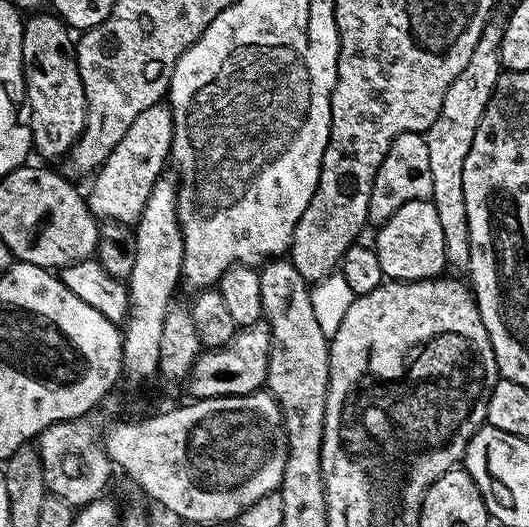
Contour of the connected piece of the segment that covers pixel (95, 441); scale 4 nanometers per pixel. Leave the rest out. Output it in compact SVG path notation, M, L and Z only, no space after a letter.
M92 419L59 421L46 427L39 435L38 448L49 494L66 499L74 507L97 500L108 485L108 476L114 472L112 458L101 441L101 430Z

